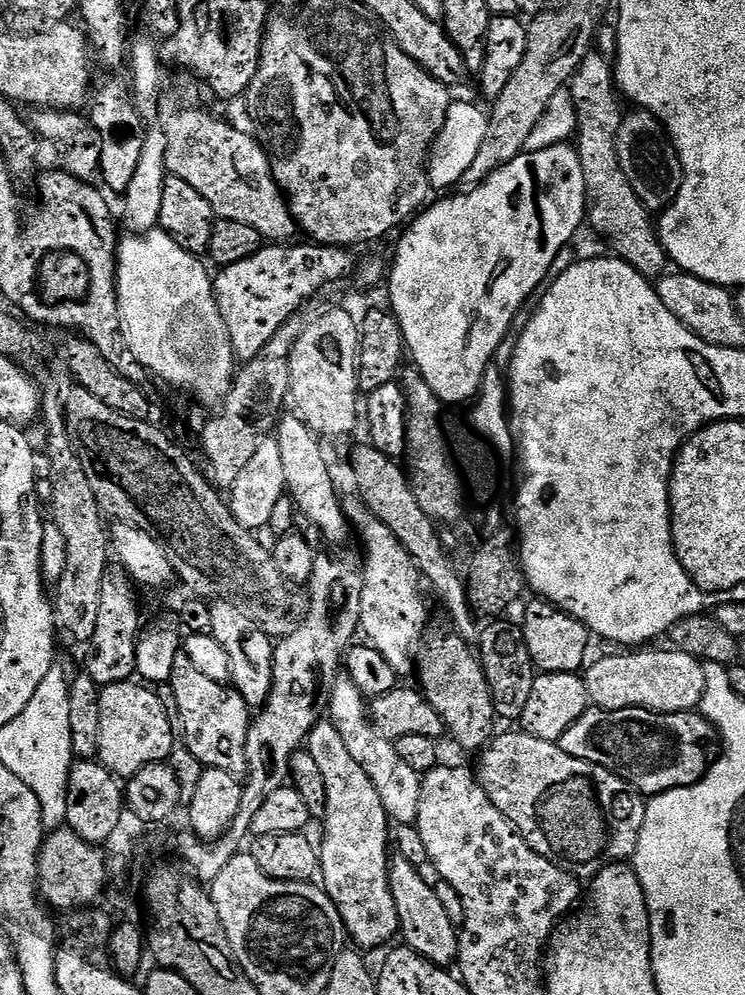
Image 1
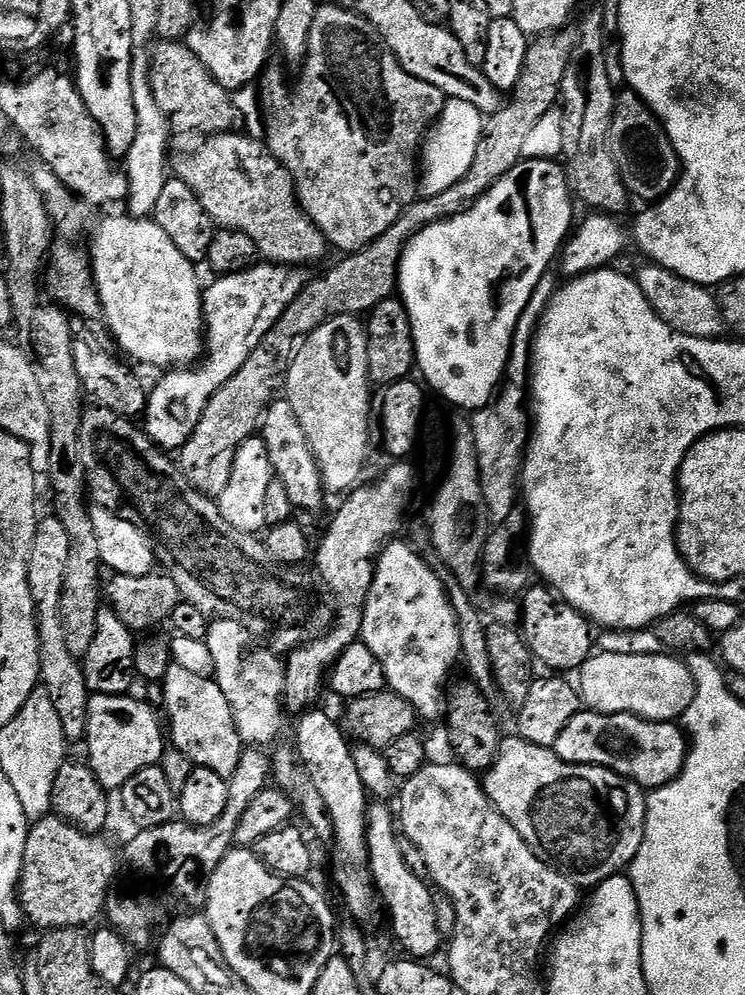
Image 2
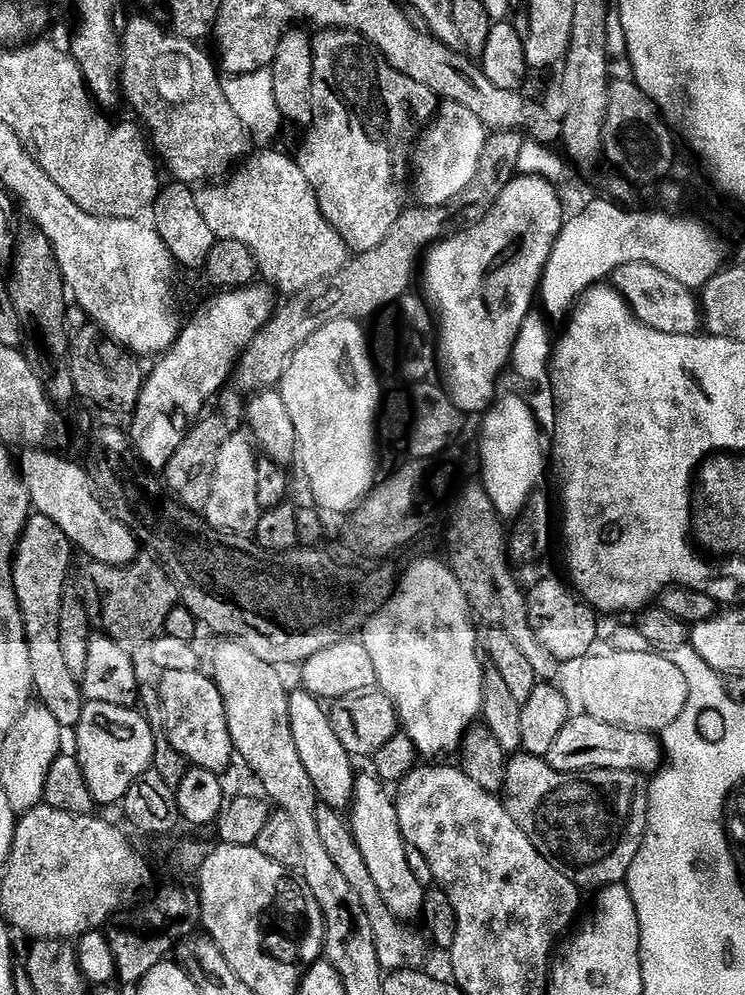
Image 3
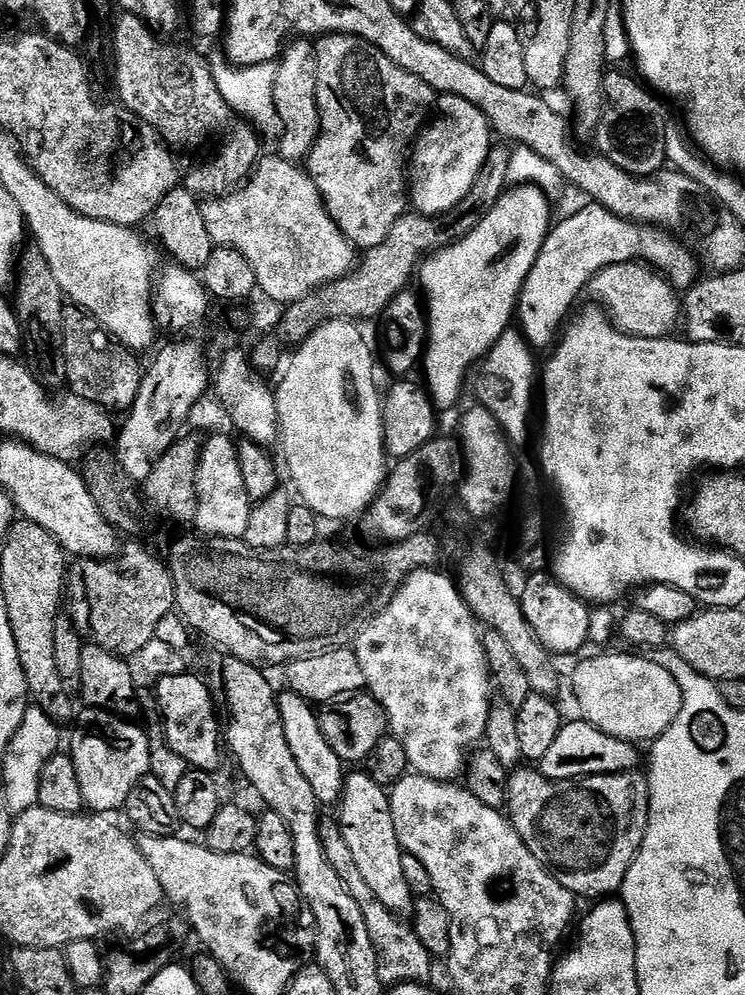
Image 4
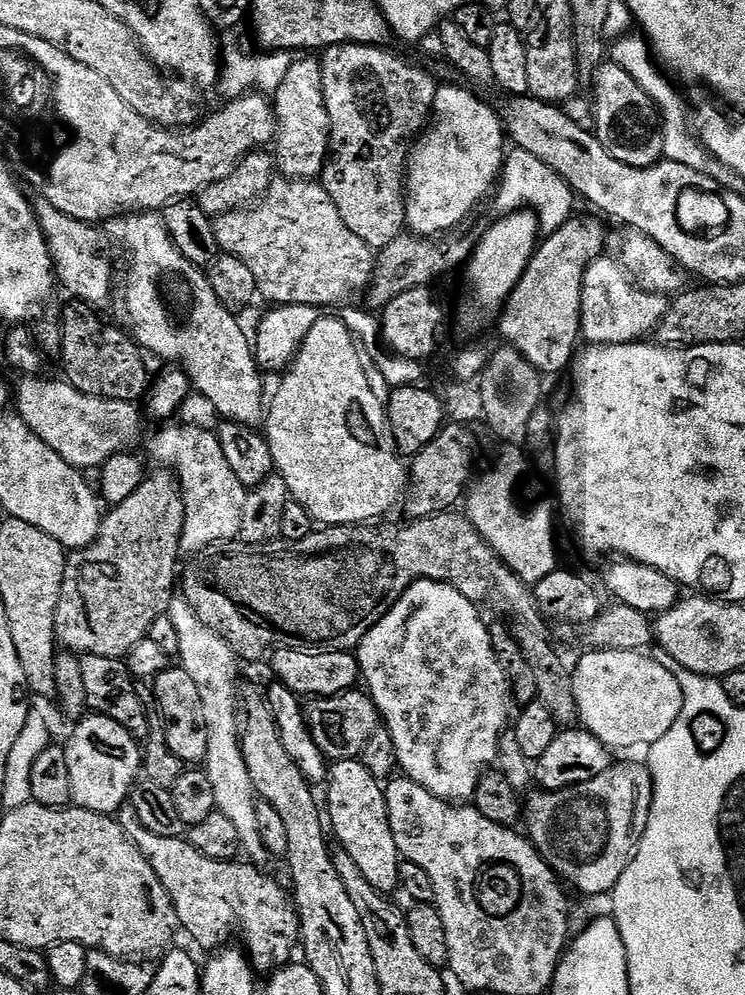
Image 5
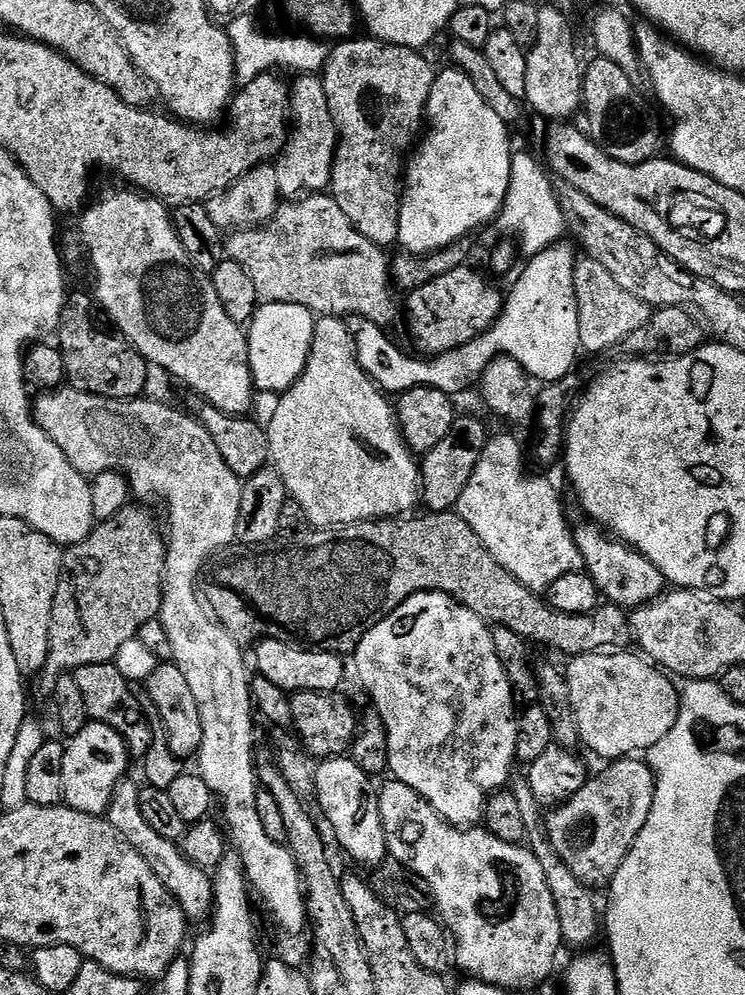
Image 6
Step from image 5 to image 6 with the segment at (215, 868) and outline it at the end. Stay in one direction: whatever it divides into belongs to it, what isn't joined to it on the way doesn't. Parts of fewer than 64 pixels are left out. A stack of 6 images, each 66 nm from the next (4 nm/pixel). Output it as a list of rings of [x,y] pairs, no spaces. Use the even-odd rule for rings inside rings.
[[[125,778],[117,784],[112,792],[112,800],[108,803],[106,819],[109,826],[121,836],[126,843],[158,874],[158,878],[164,887],[170,890],[170,894],[180,903],[185,916],[195,918],[195,916],[209,915],[212,906],[212,881],[209,873],[205,869],[197,868],[189,857],[185,856],[183,851],[178,847],[177,841],[167,840],[158,831],[152,829],[147,824],[146,818],[143,817],[140,809],[140,791],[131,778]]]

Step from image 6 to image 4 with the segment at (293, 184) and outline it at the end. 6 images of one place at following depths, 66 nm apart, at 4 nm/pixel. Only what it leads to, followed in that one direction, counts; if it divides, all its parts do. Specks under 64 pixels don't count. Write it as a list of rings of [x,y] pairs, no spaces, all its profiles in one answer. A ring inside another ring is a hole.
[[[293,39],[281,52],[274,78],[274,106],[284,127],[282,138],[278,141],[278,155],[293,162],[307,161],[312,147],[316,145],[316,139],[320,137],[318,58],[316,45],[311,39]]]

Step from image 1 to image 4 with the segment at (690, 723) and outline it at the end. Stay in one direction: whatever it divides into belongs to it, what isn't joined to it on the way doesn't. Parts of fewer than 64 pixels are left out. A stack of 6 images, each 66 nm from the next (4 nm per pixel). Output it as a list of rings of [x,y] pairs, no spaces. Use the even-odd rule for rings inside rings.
[[[583,718],[575,719],[569,719],[565,723],[558,738],[554,738],[549,752],[539,761],[539,771],[544,775],[551,780],[571,780],[607,772],[630,772],[637,767],[637,745],[633,741],[611,736]]]

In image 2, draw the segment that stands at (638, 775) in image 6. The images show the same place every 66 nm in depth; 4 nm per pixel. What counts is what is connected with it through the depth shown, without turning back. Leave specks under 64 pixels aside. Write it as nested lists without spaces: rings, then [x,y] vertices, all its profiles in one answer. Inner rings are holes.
[[[518,734],[511,735],[501,739],[494,762],[483,773],[482,787],[488,801],[499,810],[502,818],[506,818],[506,822],[510,822],[510,826],[514,826],[514,830],[522,834],[526,846],[534,850],[539,860],[555,868],[581,889],[591,890],[606,878],[621,875],[642,846],[648,809],[645,789],[608,768],[571,764],[558,758],[551,748],[534,746]]]

